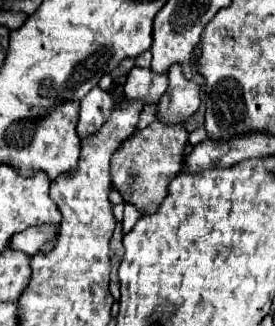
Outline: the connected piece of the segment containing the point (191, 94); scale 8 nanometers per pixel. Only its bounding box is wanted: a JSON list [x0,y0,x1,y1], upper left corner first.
[158,63,200,121]

